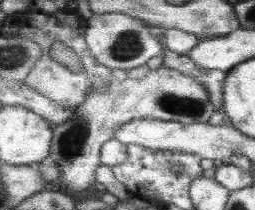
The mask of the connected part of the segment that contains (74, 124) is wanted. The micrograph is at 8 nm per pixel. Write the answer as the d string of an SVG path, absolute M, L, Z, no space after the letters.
M166 63L159 69L151 70L144 79L125 80L113 78L107 81L96 76L92 82L94 90L87 101L80 105L78 113L55 130L55 154L53 158L62 168L58 185L71 192L85 192L97 182L97 170L102 164L102 148L116 138L116 130L137 119L161 119L179 121L183 124L207 124L216 107L211 101L210 90L190 74L171 68Z

